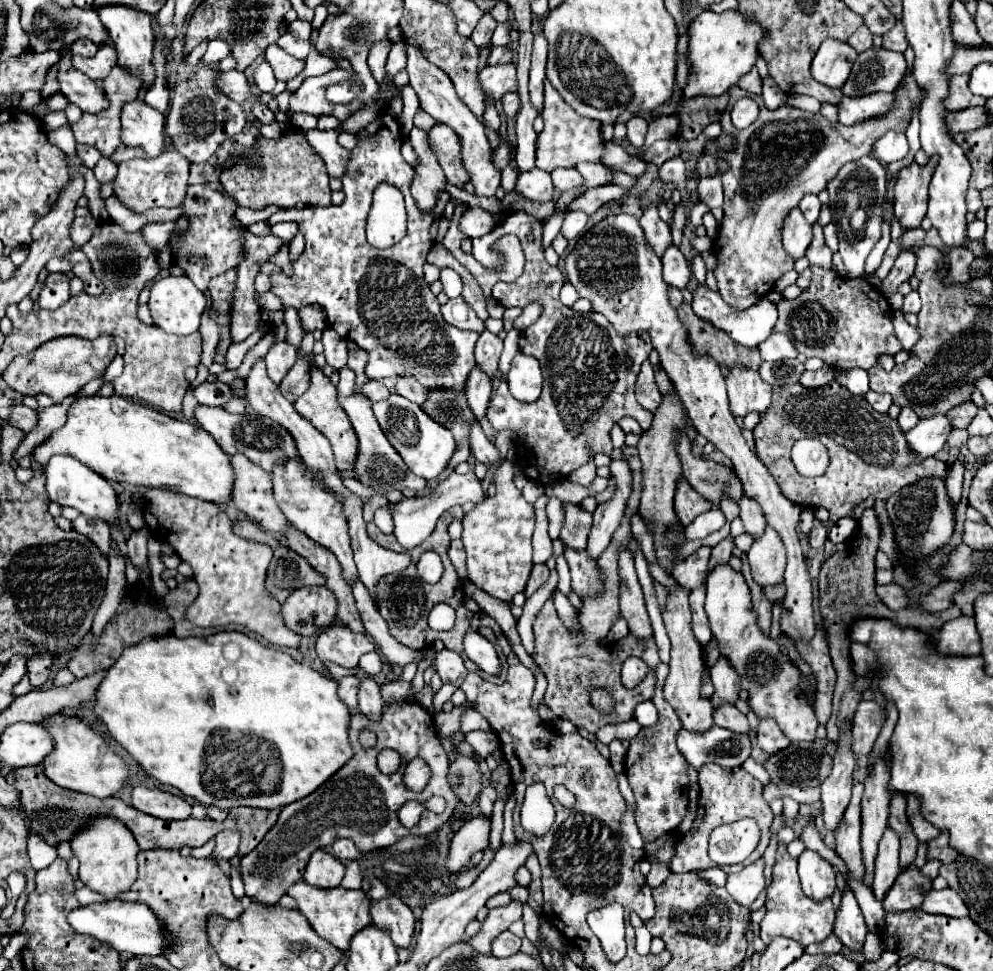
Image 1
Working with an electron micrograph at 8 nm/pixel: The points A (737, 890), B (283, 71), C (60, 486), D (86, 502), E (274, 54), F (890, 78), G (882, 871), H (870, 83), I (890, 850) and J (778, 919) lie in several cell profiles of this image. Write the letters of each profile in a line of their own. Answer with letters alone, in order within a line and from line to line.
A
B E
C D
F H
G I
J

